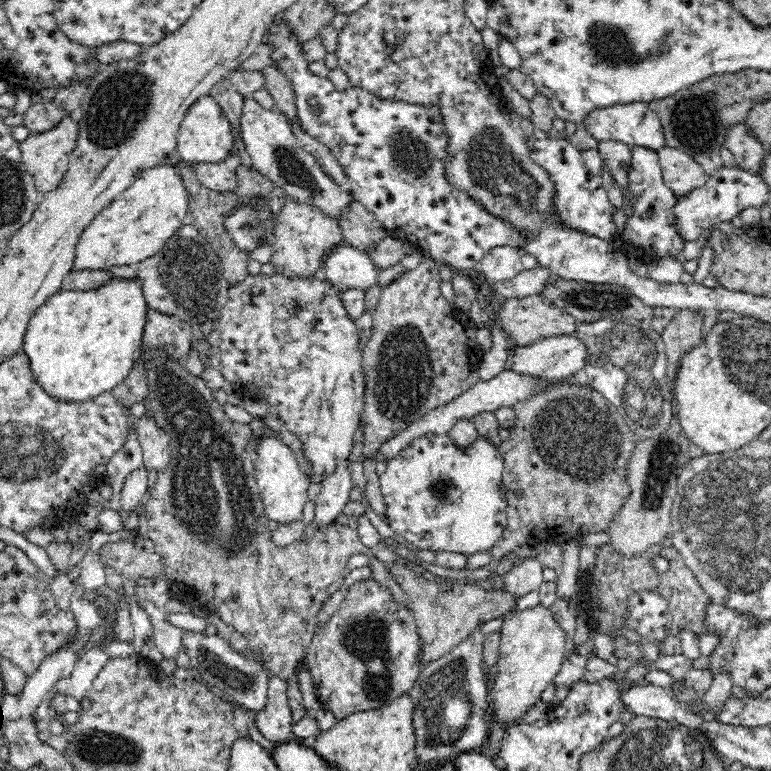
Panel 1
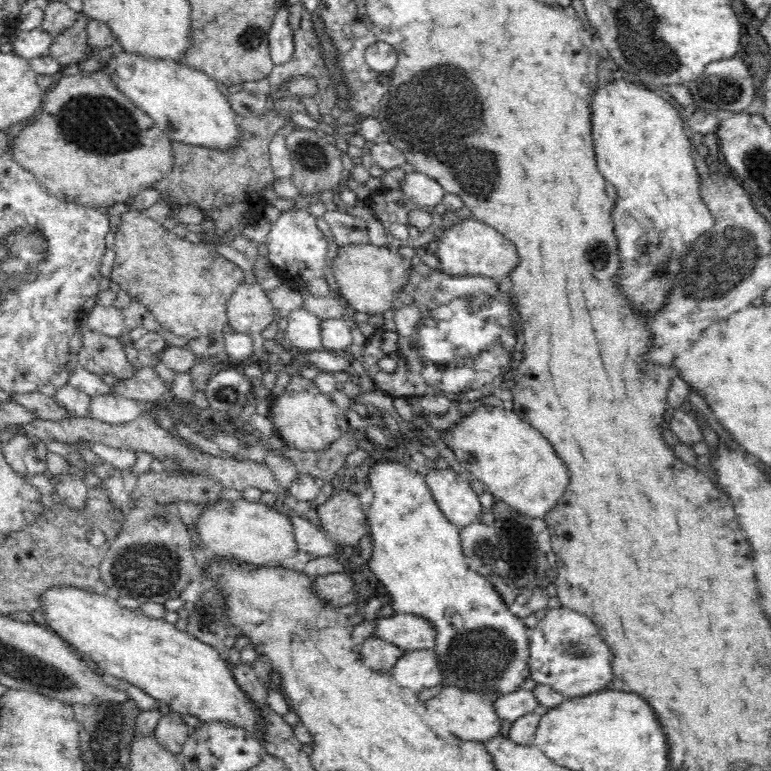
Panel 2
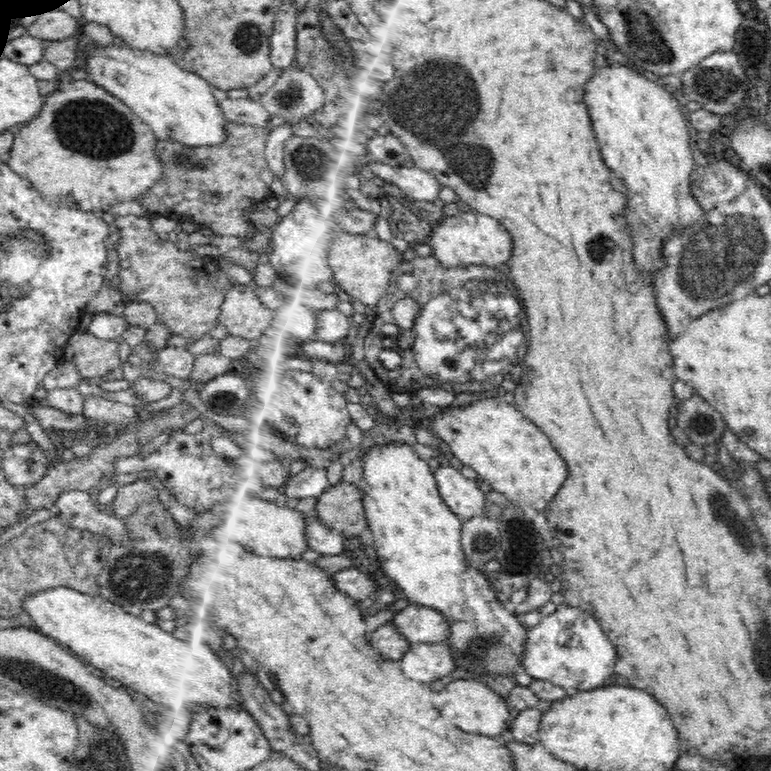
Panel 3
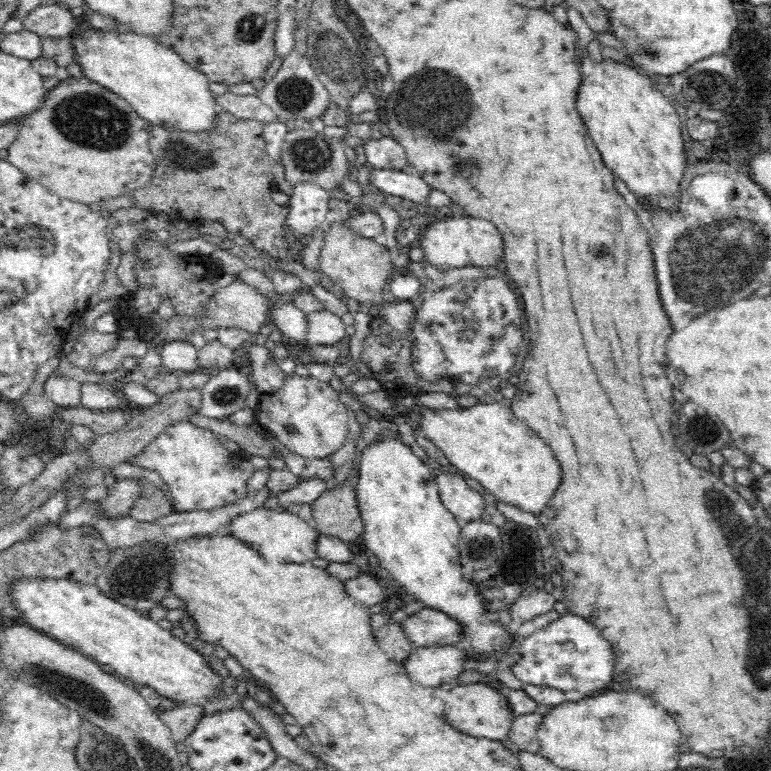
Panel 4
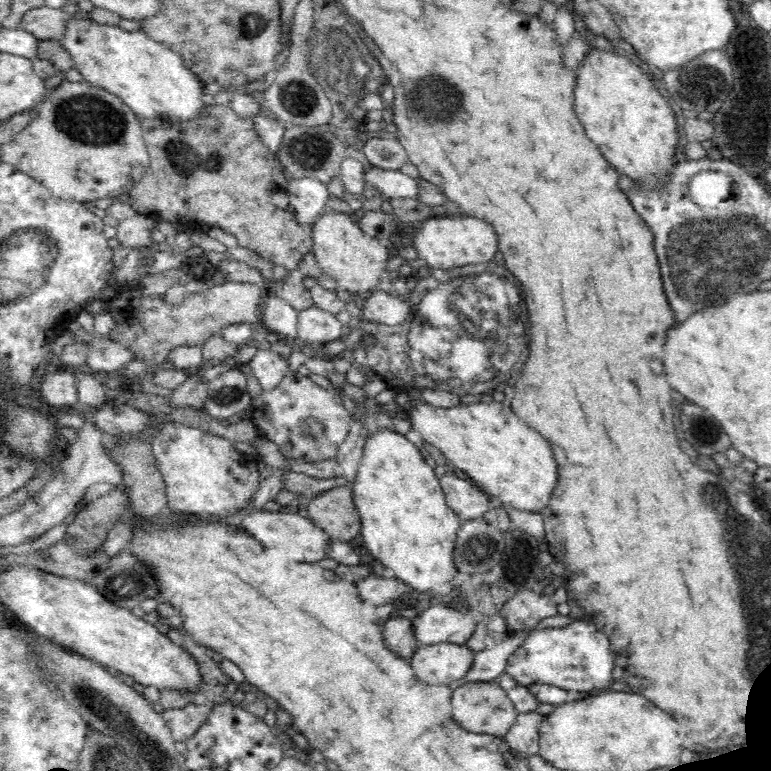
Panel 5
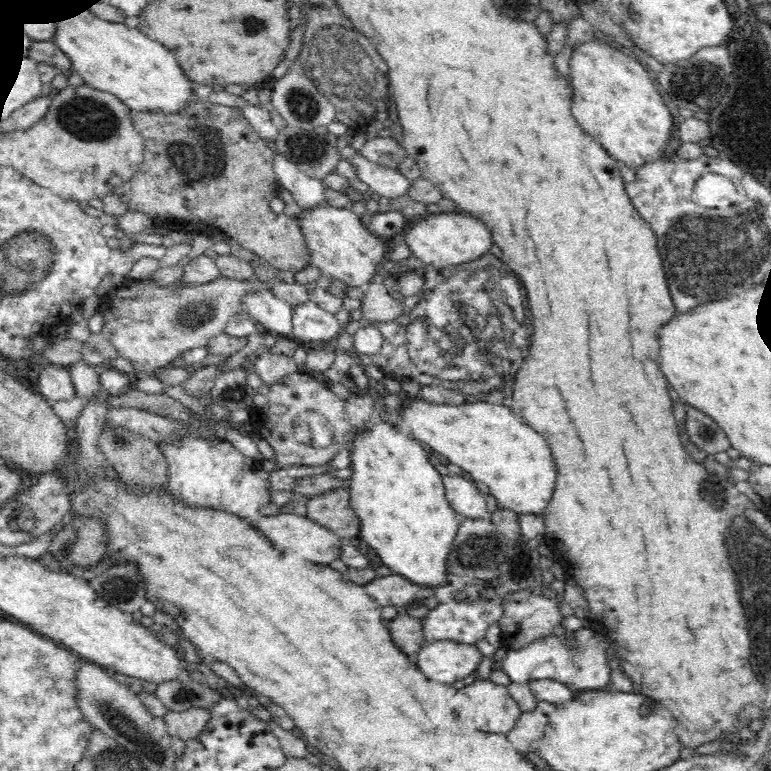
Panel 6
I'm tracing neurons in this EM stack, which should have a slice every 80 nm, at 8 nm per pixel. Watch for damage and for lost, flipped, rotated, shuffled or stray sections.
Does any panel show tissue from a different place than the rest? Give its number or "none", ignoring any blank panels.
1

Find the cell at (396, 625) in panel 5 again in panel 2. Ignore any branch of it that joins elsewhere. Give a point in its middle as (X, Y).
(381, 657)

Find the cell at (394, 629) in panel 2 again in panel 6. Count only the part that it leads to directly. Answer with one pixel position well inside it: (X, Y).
(467, 623)

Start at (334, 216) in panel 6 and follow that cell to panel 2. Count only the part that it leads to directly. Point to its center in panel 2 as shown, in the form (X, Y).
(369, 276)

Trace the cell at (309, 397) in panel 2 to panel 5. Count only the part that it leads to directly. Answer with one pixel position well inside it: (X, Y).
(282, 412)

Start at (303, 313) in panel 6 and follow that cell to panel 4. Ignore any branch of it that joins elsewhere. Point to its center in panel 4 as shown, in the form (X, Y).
(323, 328)

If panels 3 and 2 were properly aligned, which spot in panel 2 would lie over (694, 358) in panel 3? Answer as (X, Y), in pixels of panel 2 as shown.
(692, 364)

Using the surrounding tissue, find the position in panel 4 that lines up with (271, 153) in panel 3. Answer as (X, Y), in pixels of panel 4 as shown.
(273, 147)

